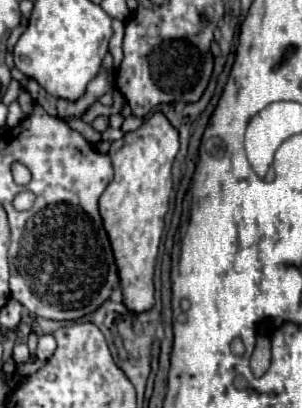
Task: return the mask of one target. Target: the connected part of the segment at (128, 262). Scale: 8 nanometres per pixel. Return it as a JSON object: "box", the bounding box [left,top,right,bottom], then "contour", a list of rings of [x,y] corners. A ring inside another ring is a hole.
{"box":[99,111,179,313],"contour":[[[159,111],[153,113],[137,131],[125,133],[123,139],[113,141],[109,149],[115,177],[99,197],[99,211],[115,253],[115,263],[119,265],[125,305],[135,313],[147,311],[155,303],[155,257],[163,233],[163,217],[169,209],[169,195],[173,189],[171,167],[177,151],[179,133]]]}

